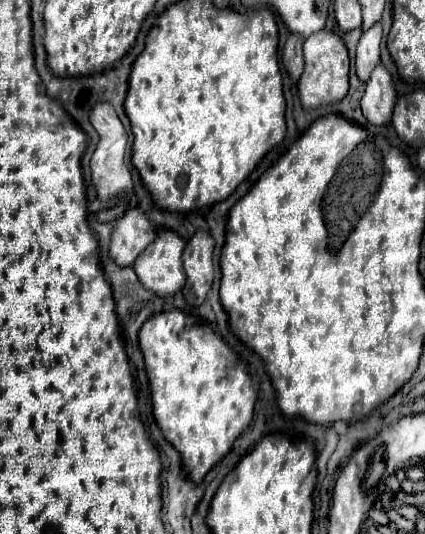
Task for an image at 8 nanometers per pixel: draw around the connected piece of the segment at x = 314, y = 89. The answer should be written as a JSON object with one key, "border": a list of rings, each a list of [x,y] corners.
{"border":[[[322,29],[320,33],[312,33],[304,41],[304,59],[306,67],[298,81],[300,99],[306,109],[314,109],[324,103],[336,103],[348,93],[348,49],[340,35],[330,29]]]}

